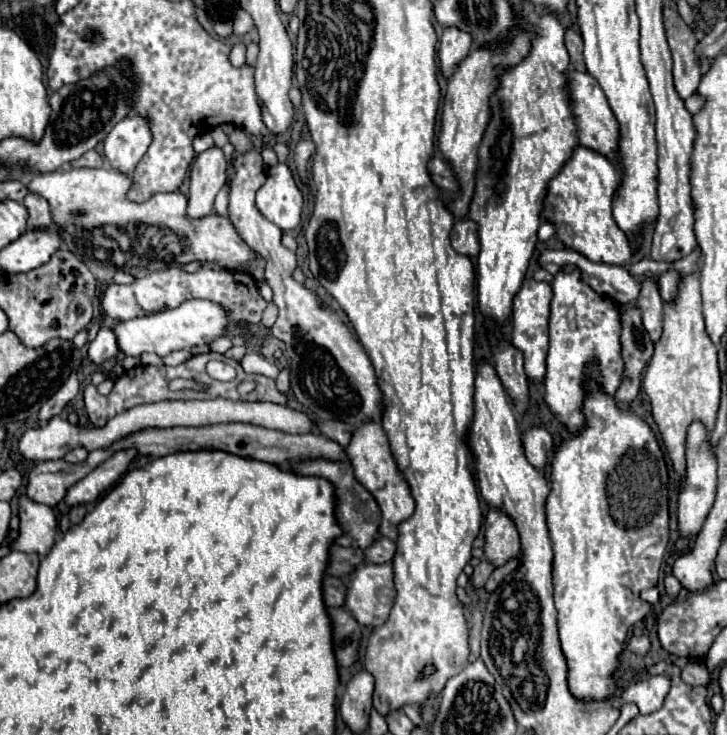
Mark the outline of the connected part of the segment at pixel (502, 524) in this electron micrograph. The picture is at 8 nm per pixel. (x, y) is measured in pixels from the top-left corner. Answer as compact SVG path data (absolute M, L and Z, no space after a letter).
M492 508L484 522L484 558L494 568L502 566L504 562L518 558L520 552L520 536L512 524L512 520L502 514L500 510Z

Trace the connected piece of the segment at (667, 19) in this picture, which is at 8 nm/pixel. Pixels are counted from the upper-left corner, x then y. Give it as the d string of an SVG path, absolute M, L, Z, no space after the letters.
M664 8L664 28L674 58L674 88L680 98L686 100L696 92L702 78L700 68L696 66L694 30L672 8Z

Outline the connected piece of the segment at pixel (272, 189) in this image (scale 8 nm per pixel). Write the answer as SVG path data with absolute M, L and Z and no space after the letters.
M282 162L270 168L264 186L256 192L256 208L260 214L286 232L300 224L302 204L304 200L290 168Z

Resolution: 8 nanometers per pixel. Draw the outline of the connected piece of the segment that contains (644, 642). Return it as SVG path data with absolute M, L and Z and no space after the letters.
M642 634L642 636L630 636L626 640L626 648L632 650L634 654L646 654L650 650L650 640L648 640L646 634Z

